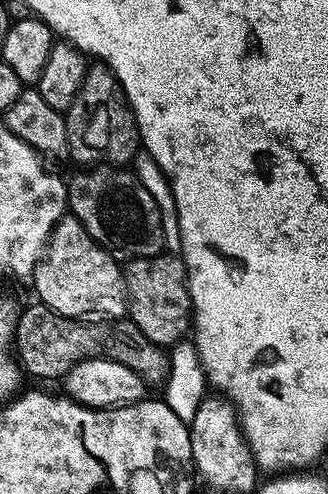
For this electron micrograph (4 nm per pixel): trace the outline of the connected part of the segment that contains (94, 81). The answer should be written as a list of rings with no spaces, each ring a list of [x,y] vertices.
[[[95,64],[88,69],[83,77],[81,88],[73,100],[73,104],[65,111],[65,121],[67,123],[67,148],[70,161],[84,162],[84,167],[95,168],[98,162],[104,162],[107,168],[123,168],[123,166],[134,159],[140,149],[139,132],[135,125],[135,115],[132,114],[127,99],[123,96],[123,90],[119,87],[119,81],[114,74],[102,64]]]

